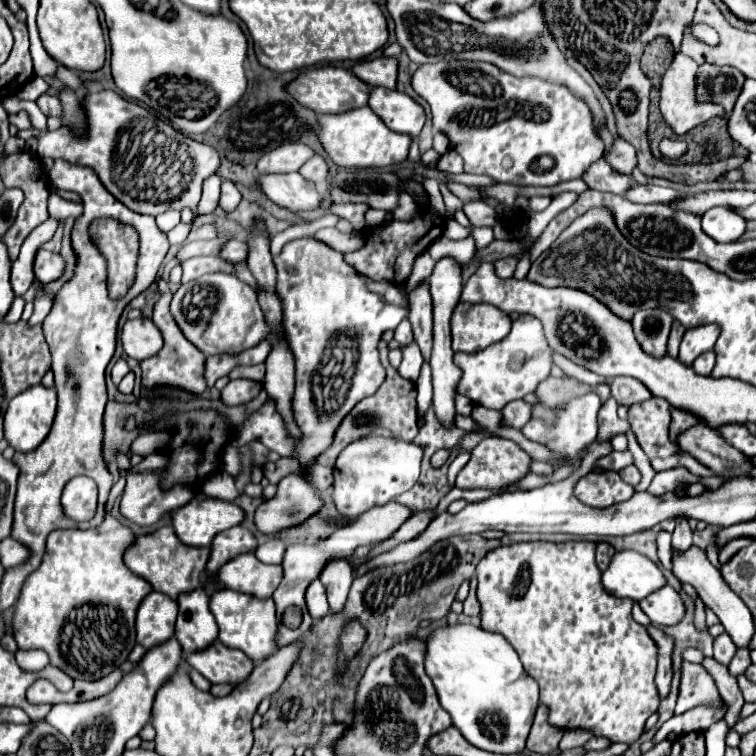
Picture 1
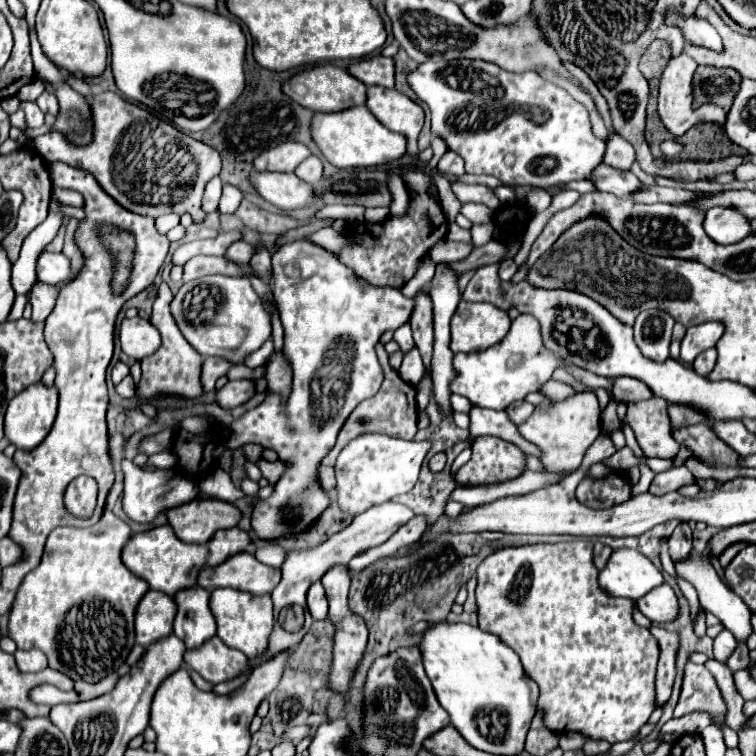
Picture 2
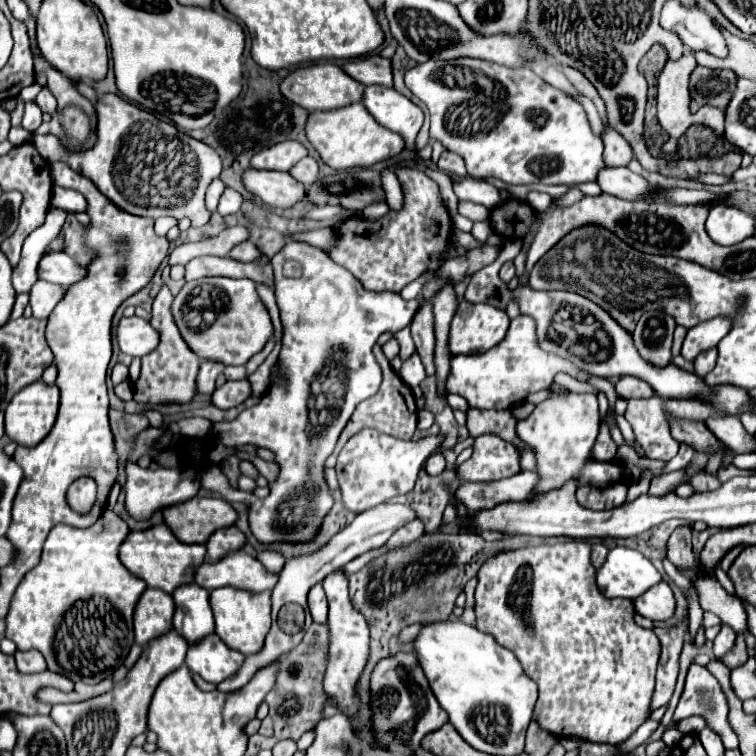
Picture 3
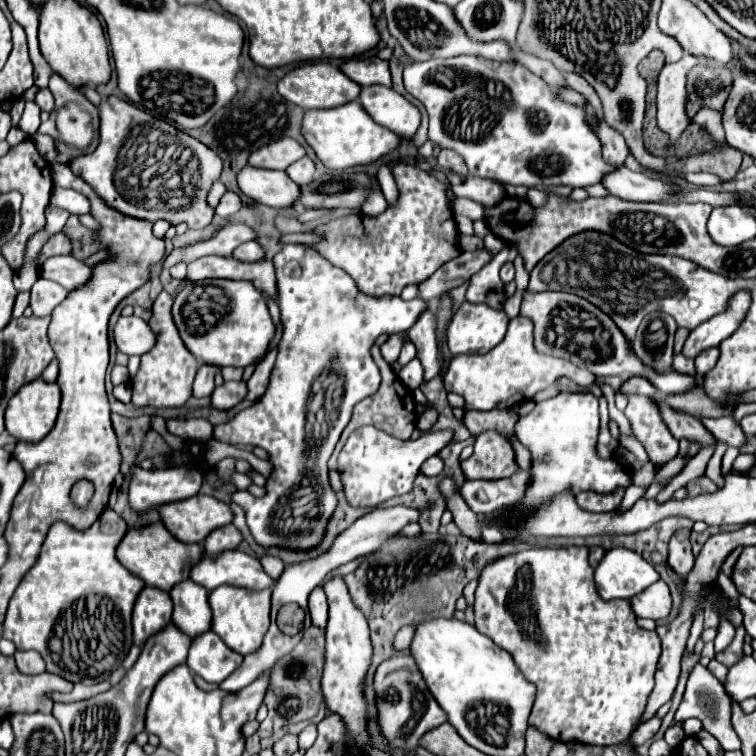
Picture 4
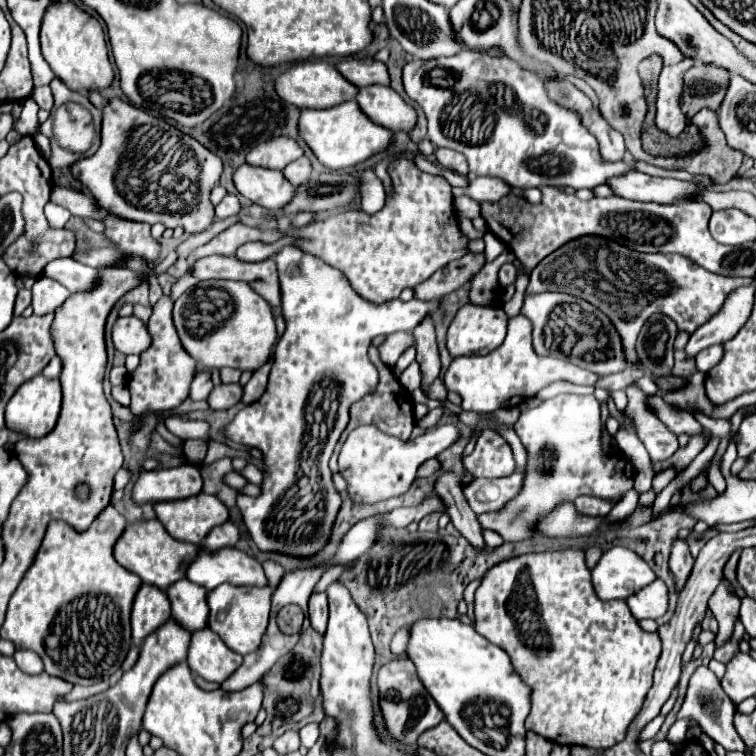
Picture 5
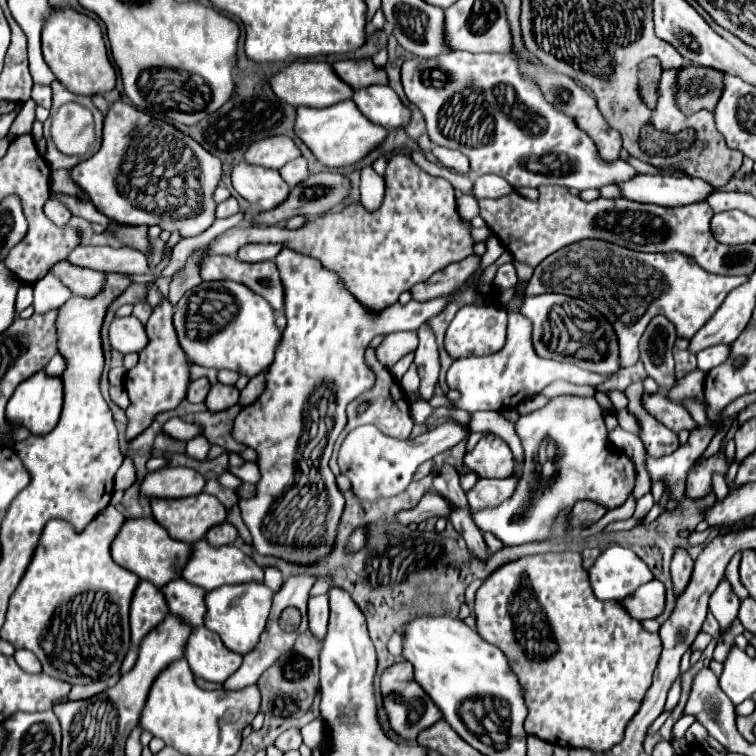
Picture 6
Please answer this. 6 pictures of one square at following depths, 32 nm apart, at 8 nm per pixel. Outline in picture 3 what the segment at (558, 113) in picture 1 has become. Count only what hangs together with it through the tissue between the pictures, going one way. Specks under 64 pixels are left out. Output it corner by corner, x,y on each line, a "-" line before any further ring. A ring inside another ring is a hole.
480,58
428,60
428,62
422,62
422,64
416,64
416,66
408,68
406,74
404,74
404,82
406,82
406,88
416,98
420,98
430,112
430,138
438,140
446,150
452,150
452,152
460,154
466,162
466,168
468,168
470,176
498,178
506,184
566,184
566,186
574,186
574,184
584,184
584,182
596,182
598,172
602,168
606,168
606,164
602,160
602,140
590,130
590,122
586,118
586,112
584,112
582,104
572,100
570,96
566,96
566,92
546,84
530,68
506,68
506,66
500,66
496,62
488,62
488,60
480,60

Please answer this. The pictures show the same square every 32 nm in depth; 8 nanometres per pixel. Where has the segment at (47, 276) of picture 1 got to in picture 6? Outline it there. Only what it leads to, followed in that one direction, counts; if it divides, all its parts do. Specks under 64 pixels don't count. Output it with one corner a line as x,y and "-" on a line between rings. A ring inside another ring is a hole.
64,260
54,264
52,272
56,272
56,276
60,276
76,296
94,298
104,290
106,274
102,272
90,268
72,268
72,264
64,264

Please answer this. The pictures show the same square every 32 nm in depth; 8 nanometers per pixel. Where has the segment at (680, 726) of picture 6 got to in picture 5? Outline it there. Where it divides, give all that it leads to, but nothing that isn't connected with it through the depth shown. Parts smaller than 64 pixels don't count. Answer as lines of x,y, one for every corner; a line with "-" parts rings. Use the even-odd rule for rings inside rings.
690,718
676,720
668,731
666,740
672,745
676,745
686,739
686,732

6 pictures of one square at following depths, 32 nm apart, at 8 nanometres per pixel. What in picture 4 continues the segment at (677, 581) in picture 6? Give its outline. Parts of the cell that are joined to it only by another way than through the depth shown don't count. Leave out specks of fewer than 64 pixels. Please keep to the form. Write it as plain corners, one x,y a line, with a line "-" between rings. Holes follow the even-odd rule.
676,532
670,540
670,556
668,556
668,564
670,568
680,576
686,578
688,572
694,566
694,556
690,550
690,540
688,540
690,532

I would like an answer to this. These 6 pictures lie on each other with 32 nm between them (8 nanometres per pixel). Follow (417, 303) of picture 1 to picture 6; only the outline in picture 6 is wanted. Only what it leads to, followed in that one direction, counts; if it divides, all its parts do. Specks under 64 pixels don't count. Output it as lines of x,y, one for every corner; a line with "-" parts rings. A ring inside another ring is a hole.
428,324
418,330
420,346
414,356
414,364
418,366
418,376
420,376
420,400
430,402
434,398
434,388
438,382
438,372
440,372
440,360
438,360
438,348
432,330

